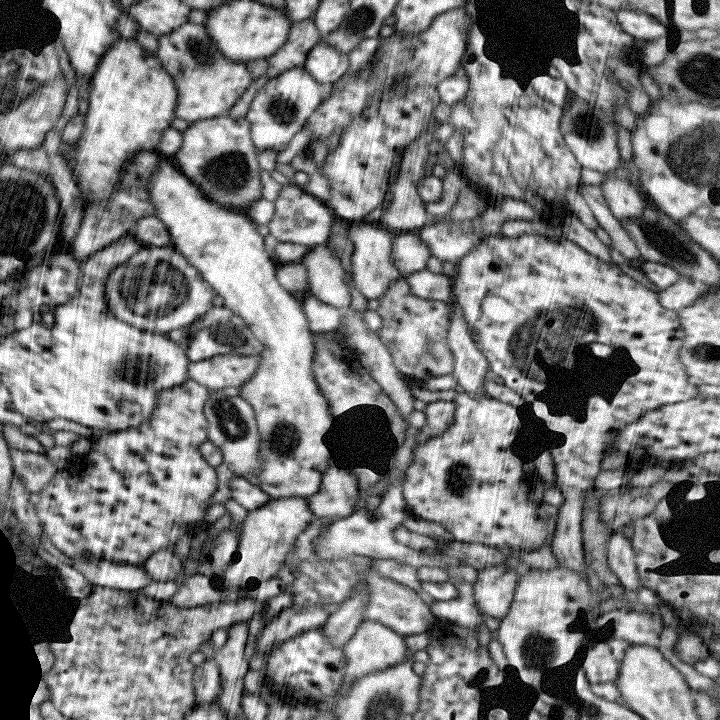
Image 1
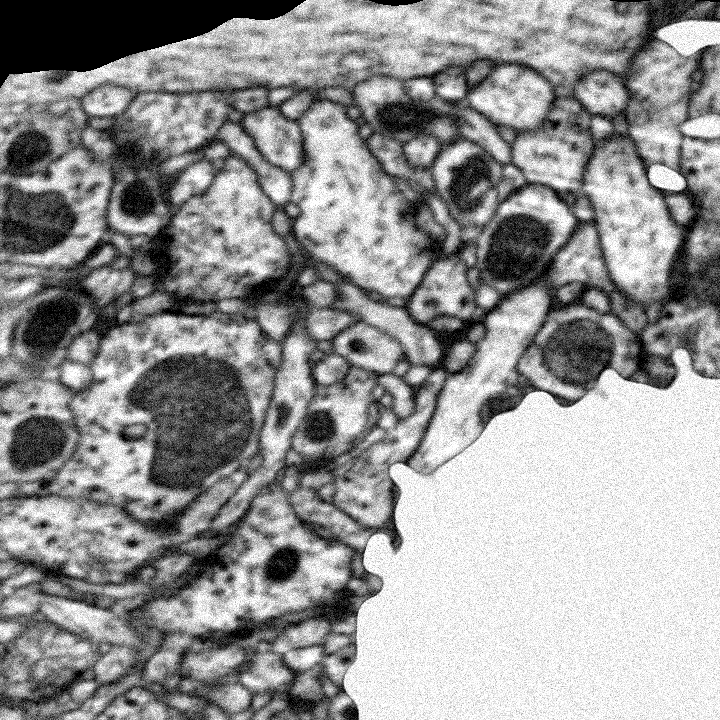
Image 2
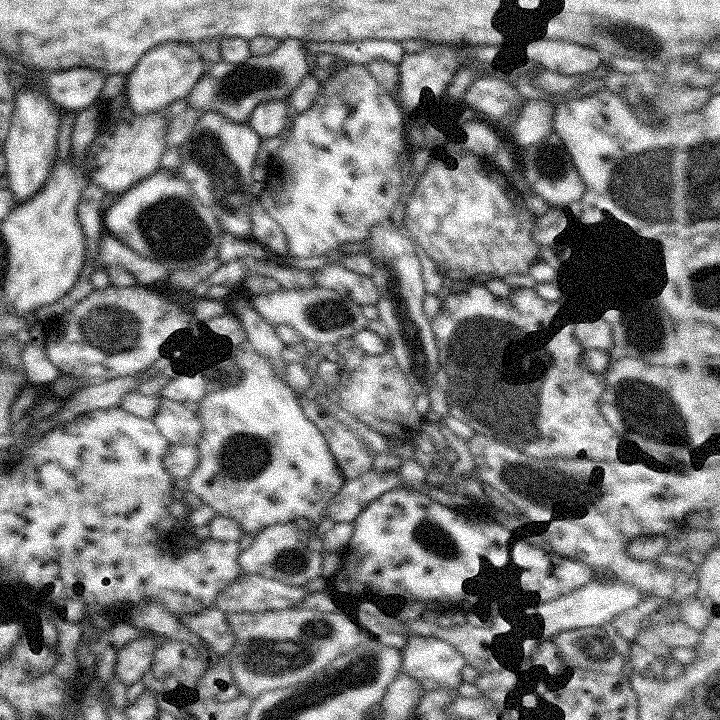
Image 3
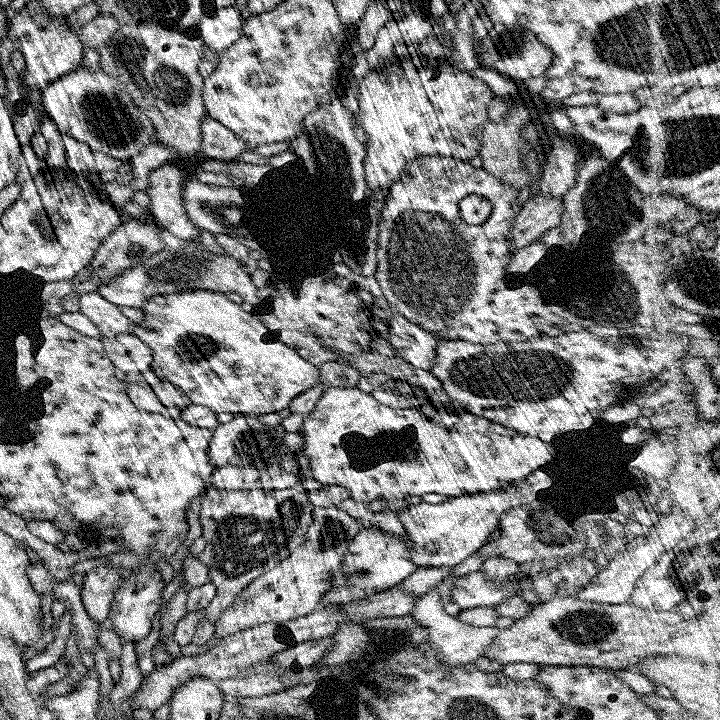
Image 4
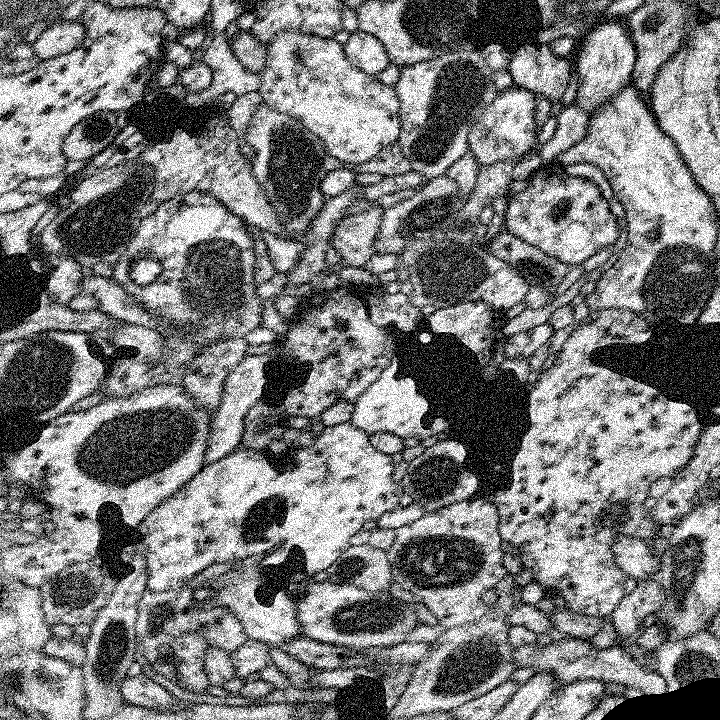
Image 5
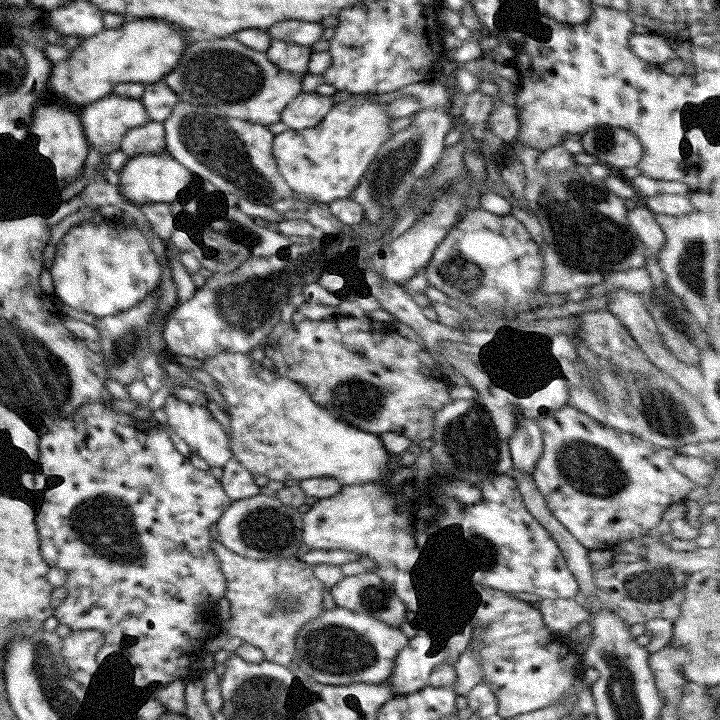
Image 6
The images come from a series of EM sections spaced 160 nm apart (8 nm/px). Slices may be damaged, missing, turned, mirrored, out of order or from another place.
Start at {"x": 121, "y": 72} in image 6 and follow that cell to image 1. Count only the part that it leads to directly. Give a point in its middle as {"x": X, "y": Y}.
{"x": 245, "y": 31}

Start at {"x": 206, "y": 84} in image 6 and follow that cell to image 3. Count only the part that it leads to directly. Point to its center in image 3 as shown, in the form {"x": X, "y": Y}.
{"x": 236, "y": 90}

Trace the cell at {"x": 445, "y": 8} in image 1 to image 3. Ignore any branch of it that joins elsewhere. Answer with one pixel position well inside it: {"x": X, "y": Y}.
{"x": 342, "y": 166}

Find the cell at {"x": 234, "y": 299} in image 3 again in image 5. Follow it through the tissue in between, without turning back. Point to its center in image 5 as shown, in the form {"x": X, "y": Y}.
{"x": 463, "y": 172}

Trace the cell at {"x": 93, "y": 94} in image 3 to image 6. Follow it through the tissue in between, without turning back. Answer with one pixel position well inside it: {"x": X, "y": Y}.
{"x": 80, "y": 19}

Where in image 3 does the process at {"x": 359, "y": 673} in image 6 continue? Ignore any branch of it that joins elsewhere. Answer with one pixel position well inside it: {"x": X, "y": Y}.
{"x": 434, "y": 662}

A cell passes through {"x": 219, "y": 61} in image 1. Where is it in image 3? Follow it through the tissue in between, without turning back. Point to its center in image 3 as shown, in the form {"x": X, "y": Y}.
{"x": 124, "y": 152}

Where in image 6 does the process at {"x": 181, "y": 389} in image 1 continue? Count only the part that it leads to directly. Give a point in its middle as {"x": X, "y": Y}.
{"x": 138, "y": 524}

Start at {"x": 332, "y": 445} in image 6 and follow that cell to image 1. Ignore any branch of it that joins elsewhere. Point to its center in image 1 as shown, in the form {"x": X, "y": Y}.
{"x": 294, "y": 423}

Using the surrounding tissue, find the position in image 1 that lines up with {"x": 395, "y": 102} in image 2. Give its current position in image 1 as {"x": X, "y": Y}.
{"x": 351, "y": 19}

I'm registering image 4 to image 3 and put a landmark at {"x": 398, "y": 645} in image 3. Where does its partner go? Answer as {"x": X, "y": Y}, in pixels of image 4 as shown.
{"x": 355, "y": 527}

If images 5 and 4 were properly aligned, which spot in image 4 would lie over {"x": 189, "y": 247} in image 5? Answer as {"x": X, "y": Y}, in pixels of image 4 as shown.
{"x": 434, "y": 212}

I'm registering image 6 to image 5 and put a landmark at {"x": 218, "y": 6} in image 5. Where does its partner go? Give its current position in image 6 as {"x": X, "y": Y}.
{"x": 463, "y": 34}

